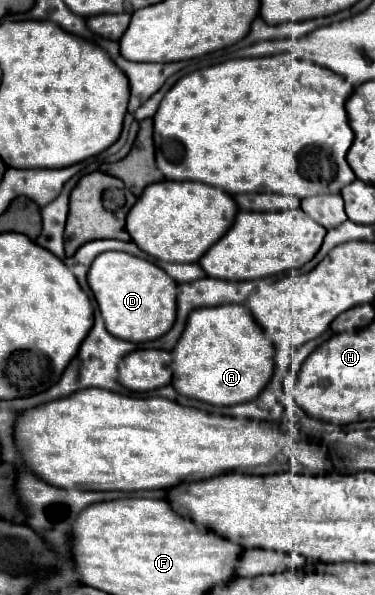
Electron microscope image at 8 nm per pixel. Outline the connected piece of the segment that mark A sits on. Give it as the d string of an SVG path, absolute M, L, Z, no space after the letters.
M242 304L198 308L172 350L172 386L178 394L212 406L234 406L254 400L272 376L274 344L262 334L250 310Z

